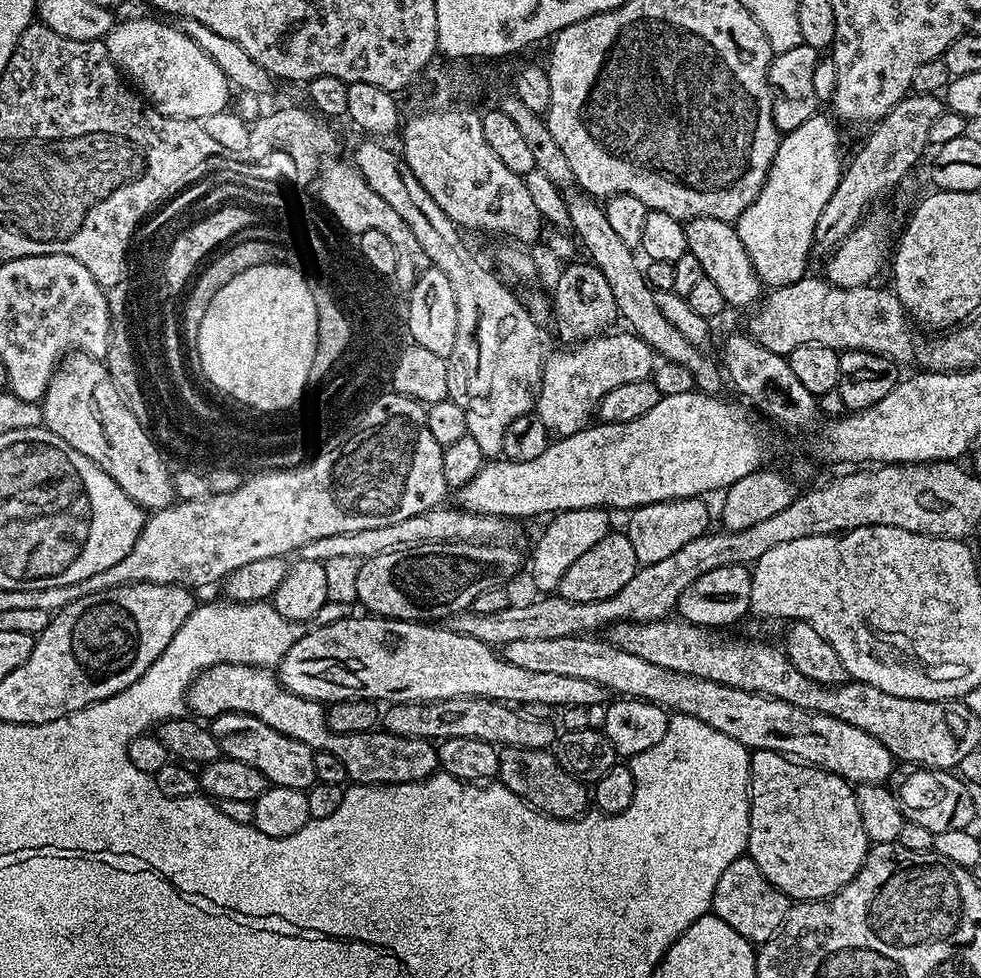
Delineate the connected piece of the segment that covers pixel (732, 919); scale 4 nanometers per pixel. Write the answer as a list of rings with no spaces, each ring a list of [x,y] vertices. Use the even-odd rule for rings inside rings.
[[[747,854],[739,856],[722,870],[722,878],[718,878],[718,886],[712,891],[711,911],[753,944],[771,940],[779,932],[789,907],[790,897],[781,888],[773,886]]]

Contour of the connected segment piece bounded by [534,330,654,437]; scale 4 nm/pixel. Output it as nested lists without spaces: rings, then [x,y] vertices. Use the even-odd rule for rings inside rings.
[[[624,330],[620,332],[617,336],[612,336],[613,334],[601,334],[595,338],[589,339],[587,342],[581,343],[579,346],[572,346],[569,352],[556,352],[547,357],[542,365],[542,371],[540,373],[540,395],[536,397],[536,407],[534,409],[535,415],[538,420],[545,425],[549,433],[555,434],[557,437],[569,436],[575,432],[579,432],[581,428],[585,427],[586,420],[584,418],[587,416],[588,411],[595,409],[600,403],[600,399],[606,394],[610,394],[610,390],[614,390],[614,386],[622,386],[626,382],[634,382],[635,380],[646,380],[651,377],[654,371],[654,353],[650,345],[642,339],[642,337],[633,334],[631,331]]]

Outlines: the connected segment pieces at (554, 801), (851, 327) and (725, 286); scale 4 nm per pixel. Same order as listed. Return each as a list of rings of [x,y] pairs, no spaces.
[[[504,748],[499,755],[499,783],[525,800],[537,812],[543,812],[556,820],[574,820],[589,811],[589,789],[584,789],[585,785],[567,772],[551,751],[543,748]]]
[[[801,278],[795,280],[792,284],[781,284],[771,289],[772,294],[768,298],[768,313],[764,316],[764,321],[760,324],[760,333],[758,339],[760,343],[764,344],[770,350],[774,350],[774,354],[779,356],[789,356],[794,349],[803,344],[821,344],[827,348],[834,348],[837,350],[851,350],[854,352],[873,352],[876,356],[886,360],[895,362],[897,365],[903,366],[908,364],[916,356],[916,340],[912,337],[912,328],[908,325],[906,313],[904,310],[904,303],[896,296],[895,291],[884,288],[876,288],[877,286],[865,286],[863,288],[838,288],[829,284],[825,279],[808,280],[809,278]]]
[[[700,217],[687,221],[684,233],[688,251],[694,254],[694,258],[698,258],[698,262],[702,262],[702,270],[710,282],[715,282],[718,290],[722,290],[725,305],[744,308],[759,298],[762,289],[760,275],[756,273],[746,246],[742,246],[742,238],[738,238],[735,227],[729,221]]]

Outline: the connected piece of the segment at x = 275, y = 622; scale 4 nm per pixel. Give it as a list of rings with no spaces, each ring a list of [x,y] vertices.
[[[269,601],[225,605],[195,607],[160,656],[131,684],[133,688],[140,688],[136,720],[148,731],[165,720],[181,719],[188,710],[187,695],[191,685],[214,665],[275,667],[308,631],[303,621],[284,618],[280,609]]]

